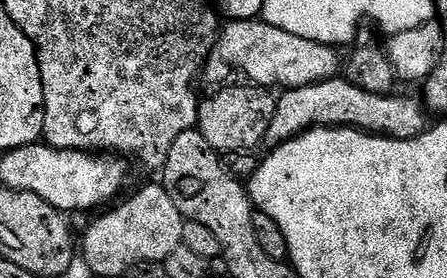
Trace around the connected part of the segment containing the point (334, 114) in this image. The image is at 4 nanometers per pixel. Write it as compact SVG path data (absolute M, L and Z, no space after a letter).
M329 79L307 87L291 87L283 90L274 100L276 113L272 113L272 125L264 140L267 152L275 151L290 139L315 127L353 127L367 135L380 135L388 139L415 139L428 130L428 112L421 102L405 99L399 93L369 95L364 89L356 89L345 79Z

